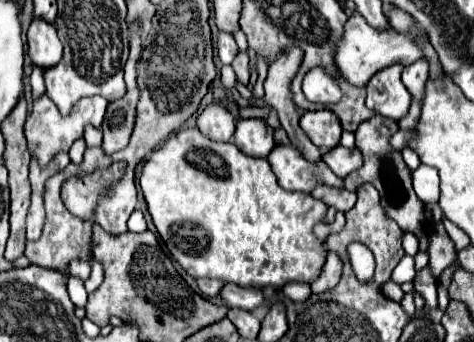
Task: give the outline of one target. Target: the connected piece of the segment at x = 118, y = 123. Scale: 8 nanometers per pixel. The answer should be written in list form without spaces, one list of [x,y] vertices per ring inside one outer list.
[[[128,83],[128,91],[122,99],[114,101],[106,109],[106,117],[102,121],[102,149],[106,155],[120,151],[128,145],[128,139],[132,135],[134,119],[136,119],[136,103],[138,103],[138,87],[136,83]]]

